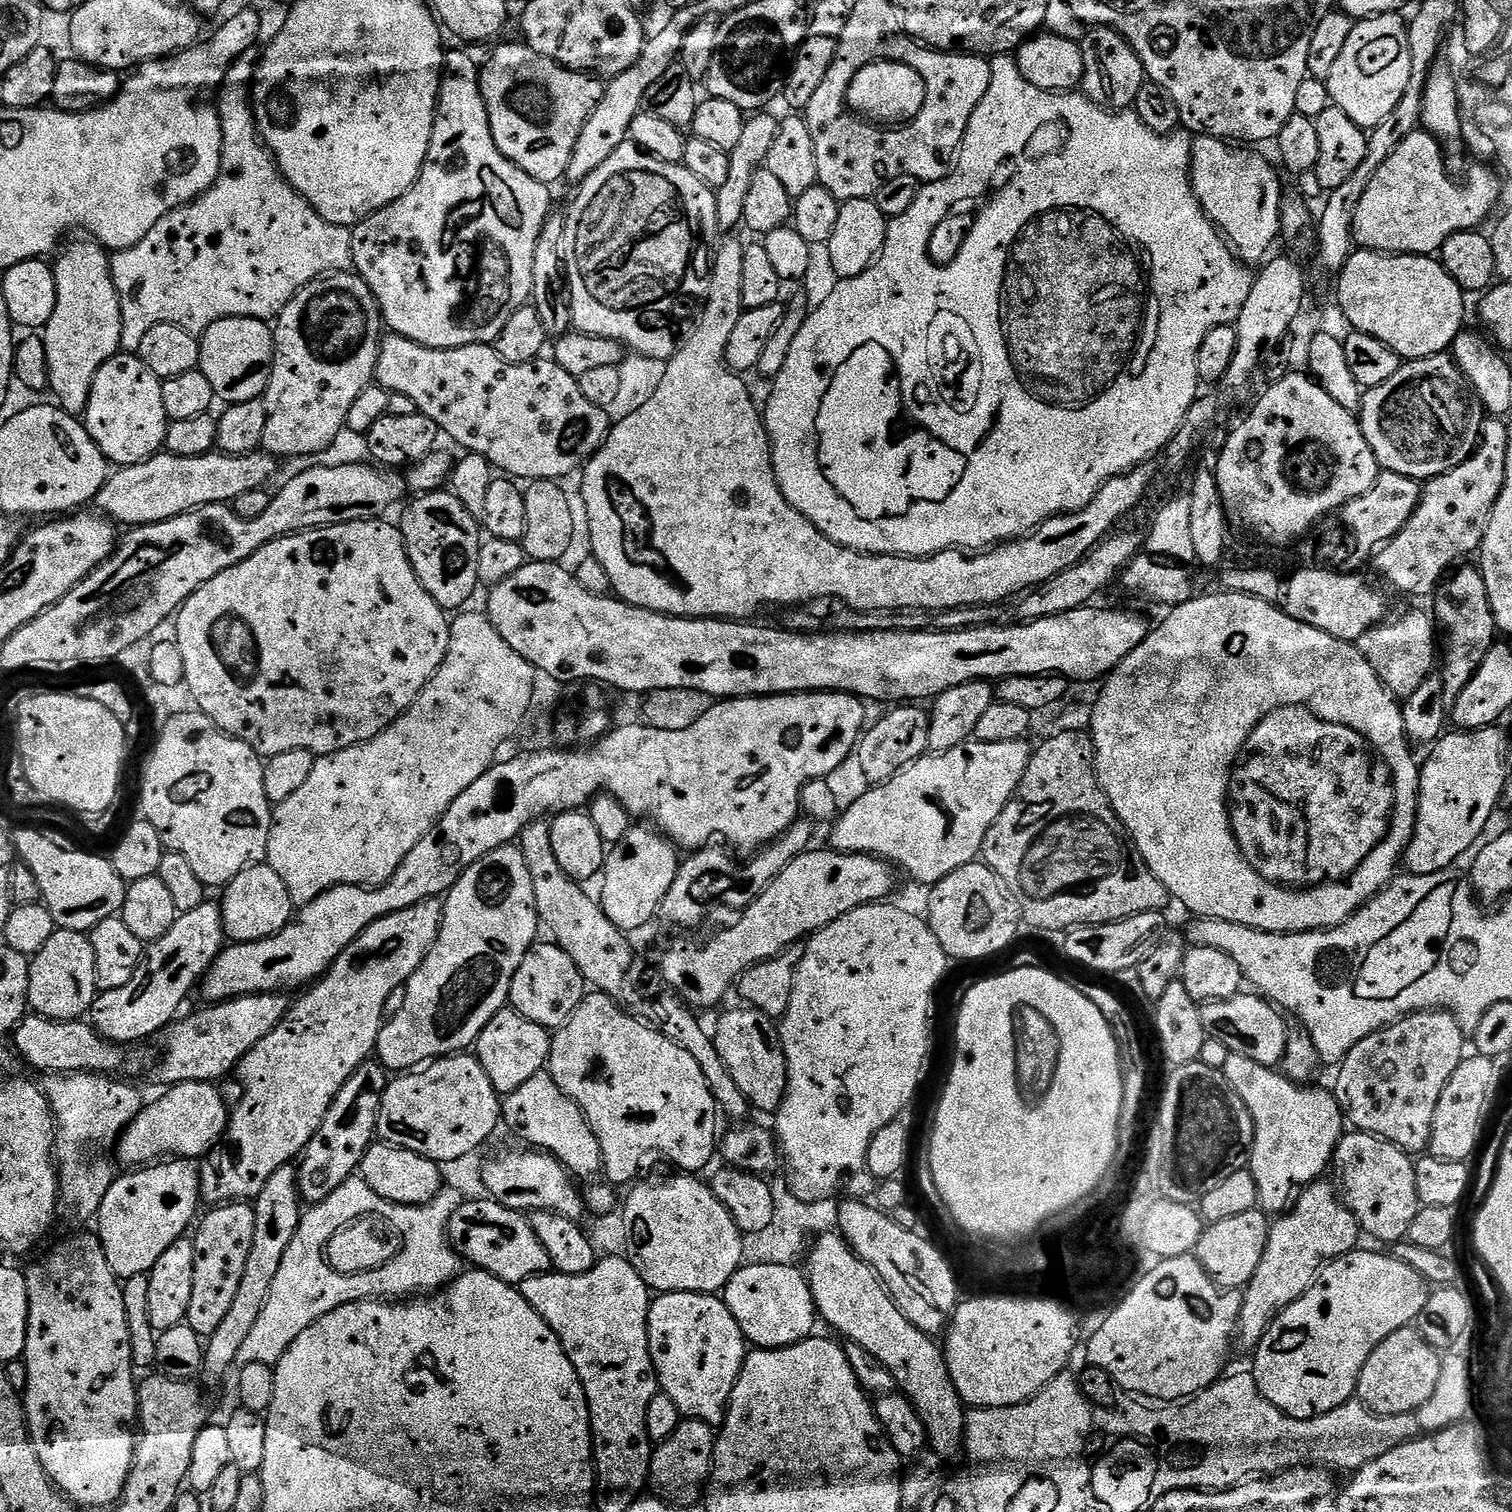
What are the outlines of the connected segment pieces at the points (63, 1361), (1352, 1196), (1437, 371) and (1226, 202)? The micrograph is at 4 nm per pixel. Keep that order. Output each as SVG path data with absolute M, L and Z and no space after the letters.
M84 1232L62 1241L49 1256L27 1269L26 1279L28 1333L22 1365L28 1371L28 1381L24 1388L22 1384L22 1399L38 1462L42 1462L44 1473L73 1504L81 1509L111 1509L124 1492L132 1469L140 1410L121 1277L110 1270L99 1235Z
M1352 1130L1341 1136L1334 1164L1340 1167L1340 1180L1344 1183L1343 1199L1356 1215L1361 1229L1367 1235L1369 1232L1374 1239L1381 1240L1385 1246L1403 1241L1422 1207L1413 1157L1380 1136Z
M1451 355L1401 363L1398 374L1363 393L1358 419L1381 469L1416 482L1445 476L1472 457L1486 427L1486 411Z
M1196 136L1190 173L1192 188L1204 212L1220 229L1237 257L1249 266L1259 265L1269 255L1267 252L1271 250L1276 235L1279 237L1282 232L1280 176L1272 169L1271 162L1256 152L1259 151L1213 136Z

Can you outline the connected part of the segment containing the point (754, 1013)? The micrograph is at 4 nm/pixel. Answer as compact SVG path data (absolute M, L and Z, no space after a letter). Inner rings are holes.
M739 1006L732 1008L716 1024L714 1039L716 1049L730 1070L730 1078L738 1090L746 1094L749 1105L760 1112L775 1113L788 1092L788 1063L780 1041L778 1024L775 1019L762 1014L756 1008Z

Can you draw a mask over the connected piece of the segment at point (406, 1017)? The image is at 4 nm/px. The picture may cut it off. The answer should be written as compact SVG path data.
M519 847L499 848L474 862L474 866L470 866L462 878L454 882L442 903L444 917L438 938L418 970L414 970L404 985L404 1001L400 1009L391 1013L390 1019L378 1034L375 1059L392 1074L407 1073L442 1056L467 1053L482 1034L486 1022L490 1022L490 1018L494 1018L494 1014L498 1014L509 1003L508 995L514 974L518 974L522 958L526 958L538 940L534 882L530 882L530 870L526 870L526 858L522 858Z

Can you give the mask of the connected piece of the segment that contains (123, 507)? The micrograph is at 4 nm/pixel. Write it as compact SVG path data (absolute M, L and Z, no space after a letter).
M164 450L146 462L117 467L97 494L94 504L120 526L157 524L207 504L228 504L236 500L238 494L246 494L246 490L268 486L276 476L276 464L277 457L263 450L247 452L244 456L226 456L213 450L194 458L172 456Z

